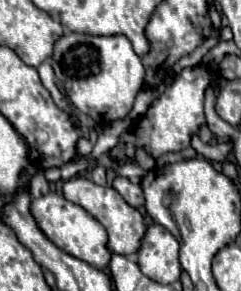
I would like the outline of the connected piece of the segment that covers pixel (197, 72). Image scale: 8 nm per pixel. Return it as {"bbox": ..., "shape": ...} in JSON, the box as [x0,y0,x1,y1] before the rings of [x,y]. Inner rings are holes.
{"bbox":[109,64,213,162],"shape":[[[205,64],[185,68],[175,78],[175,82],[157,98],[157,102],[153,106],[149,106],[147,114],[141,120],[141,128],[135,128],[135,130],[129,130],[129,132],[121,134],[119,144],[109,152],[109,156],[115,162],[119,162],[119,160],[135,162],[137,148],[143,148],[149,156],[159,158],[165,152],[181,152],[187,146],[191,146],[191,136],[199,134],[199,128],[205,124],[203,100],[205,100],[205,90],[209,88],[209,84],[213,84],[211,68],[207,68]]]}

